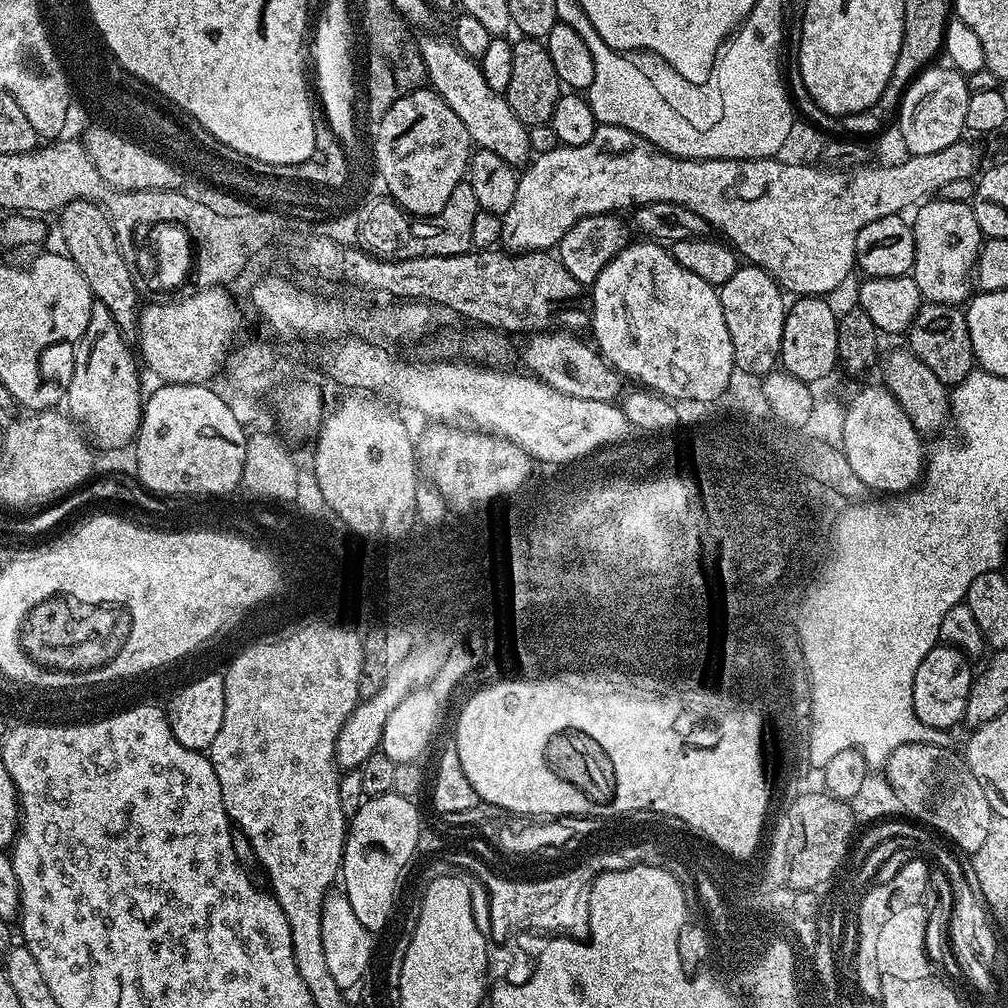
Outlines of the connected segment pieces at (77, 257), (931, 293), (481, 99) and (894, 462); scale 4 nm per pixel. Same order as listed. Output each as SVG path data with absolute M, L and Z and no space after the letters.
M88 200L67 201L61 209L60 232L66 248L65 253L82 270L93 297L107 306L111 317L119 326L124 338L130 342L139 337L140 310L136 286L125 260L125 253L120 249L115 231L106 210Z
M929 198L915 212L916 217L910 220L914 234L914 262L910 275L921 297L930 304L963 305L970 296L968 280L970 284L982 245L982 233L971 203Z
M421 35L418 43L431 91L438 93L446 106L450 106L450 110L454 110L454 114L462 118L462 126L466 126L473 145L498 154L498 158L508 164L523 165L530 156L528 128L517 118L514 110L510 110L507 99L501 93L490 90L490 86L486 86L486 78L482 78L479 63L448 38L439 40L436 36Z
M884 386L878 388L864 388L852 400L852 405L847 405L844 414L844 434L842 449L849 462L853 474L859 473L860 468L880 468L878 481L883 488L903 488L905 484L916 476L917 465L920 464L920 445L922 436L916 432L911 424L911 419L904 412L902 406L888 392Z

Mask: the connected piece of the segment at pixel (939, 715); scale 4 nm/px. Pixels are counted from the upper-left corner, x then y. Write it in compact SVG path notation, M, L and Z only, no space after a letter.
M947 642L937 643L936 647L930 650L930 654L922 658L922 666L918 666L914 674L912 709L926 726L949 730L948 728L963 721L974 679L974 671L972 672L968 663L969 657Z

